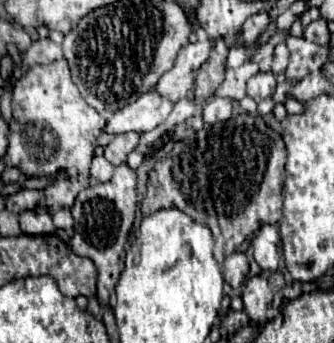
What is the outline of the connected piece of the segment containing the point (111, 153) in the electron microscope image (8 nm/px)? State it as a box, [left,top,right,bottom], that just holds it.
[104,132,138,166]

